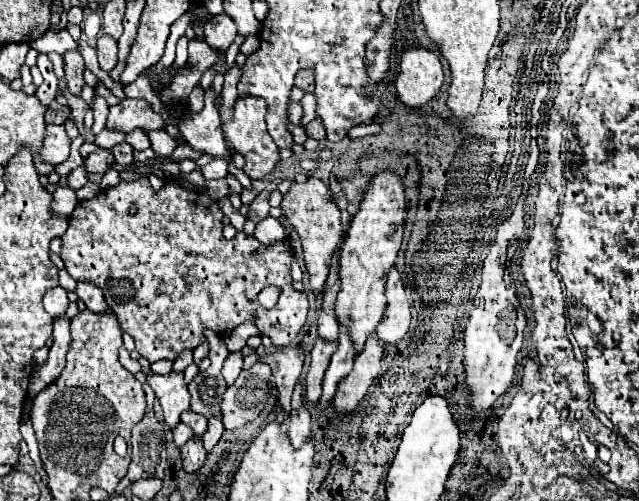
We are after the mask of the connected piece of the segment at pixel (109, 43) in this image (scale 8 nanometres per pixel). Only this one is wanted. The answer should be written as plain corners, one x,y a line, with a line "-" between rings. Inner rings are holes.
102,34
102,36
98,38
96,50
98,50
100,68
106,70
106,72
110,72
110,70
116,66
116,60
118,60
118,58
116,58
116,52
118,52
116,40
114,40
112,36
108,36
108,34

